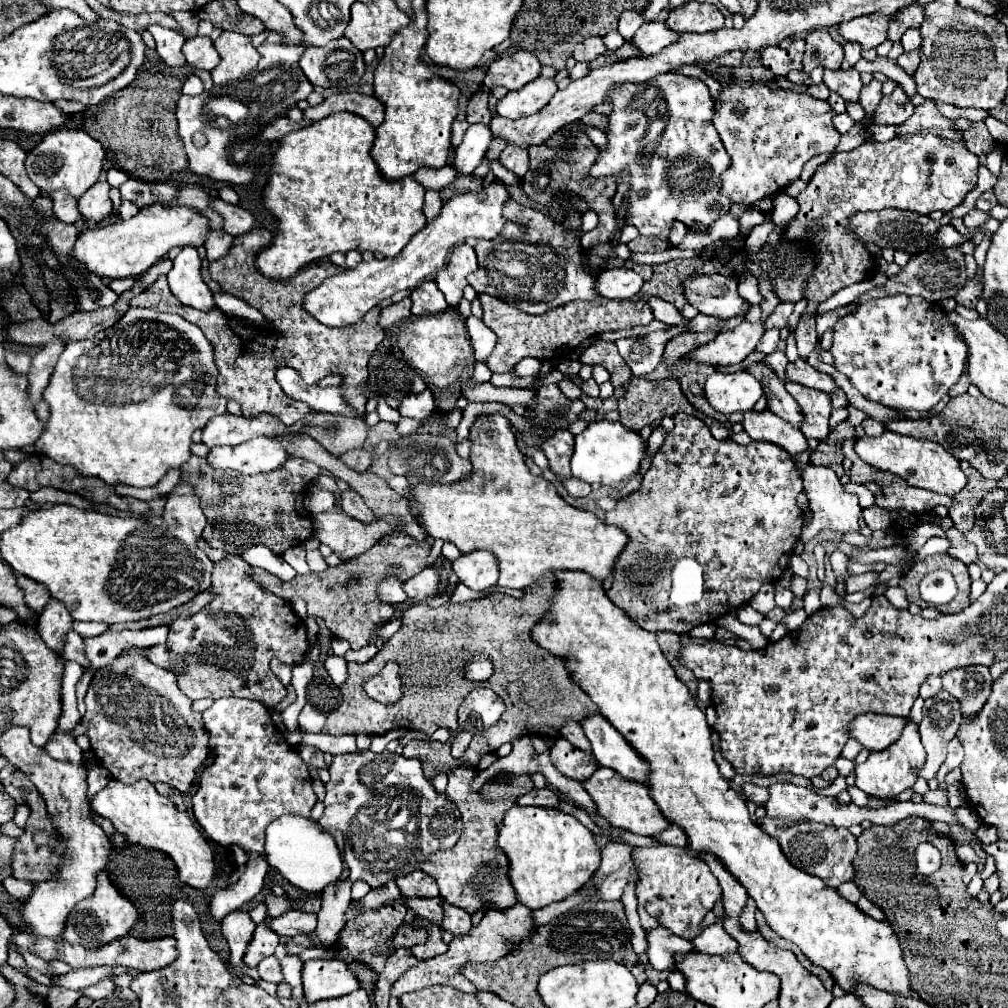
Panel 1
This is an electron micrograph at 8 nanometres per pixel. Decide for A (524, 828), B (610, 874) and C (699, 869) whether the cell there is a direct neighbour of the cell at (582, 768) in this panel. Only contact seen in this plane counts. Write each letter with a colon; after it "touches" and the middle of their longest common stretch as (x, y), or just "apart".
A: apart
B: apart
C: apart

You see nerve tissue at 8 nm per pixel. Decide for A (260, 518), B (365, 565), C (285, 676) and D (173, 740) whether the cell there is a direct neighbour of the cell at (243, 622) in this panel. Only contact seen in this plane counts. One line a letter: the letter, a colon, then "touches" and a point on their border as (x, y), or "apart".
A: touches (235, 554)
B: touches (268, 588)
C: touches (275, 673)
D: touches (181, 689)

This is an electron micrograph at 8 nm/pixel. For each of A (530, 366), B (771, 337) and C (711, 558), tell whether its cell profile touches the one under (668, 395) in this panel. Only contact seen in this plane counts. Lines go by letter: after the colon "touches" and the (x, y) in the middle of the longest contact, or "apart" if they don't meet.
A: apart
B: apart
C: touches (710, 430)

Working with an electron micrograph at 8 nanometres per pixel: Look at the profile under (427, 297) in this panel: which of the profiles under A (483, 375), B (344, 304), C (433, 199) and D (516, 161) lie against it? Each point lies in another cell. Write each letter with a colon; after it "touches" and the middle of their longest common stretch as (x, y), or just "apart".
A: apart
B: touches (422, 283)
C: apart
D: apart

